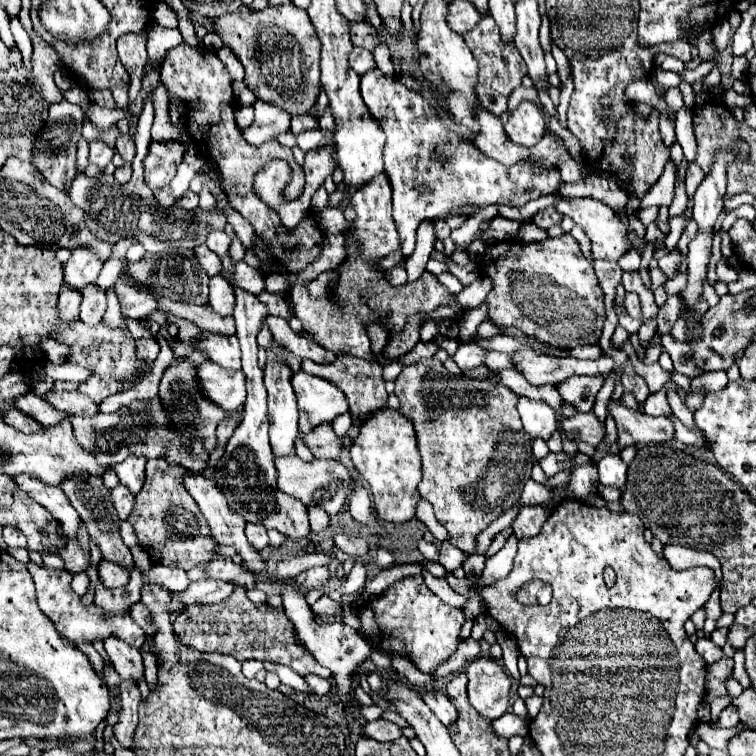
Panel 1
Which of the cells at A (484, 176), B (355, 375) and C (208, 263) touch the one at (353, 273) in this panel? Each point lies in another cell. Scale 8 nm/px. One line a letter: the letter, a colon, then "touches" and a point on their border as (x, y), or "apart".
A: touches (392, 209)
B: touches (355, 356)
C: apart

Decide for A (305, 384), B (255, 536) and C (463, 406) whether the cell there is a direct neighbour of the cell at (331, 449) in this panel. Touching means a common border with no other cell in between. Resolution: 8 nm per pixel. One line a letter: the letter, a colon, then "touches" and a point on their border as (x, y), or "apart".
A: touches (317, 426)
B: apart
C: apart

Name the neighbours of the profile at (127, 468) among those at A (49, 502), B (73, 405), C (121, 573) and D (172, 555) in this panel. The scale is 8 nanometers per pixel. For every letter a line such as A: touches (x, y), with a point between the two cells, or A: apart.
A: apart
B: apart
C: apart
D: touches (144, 478)

